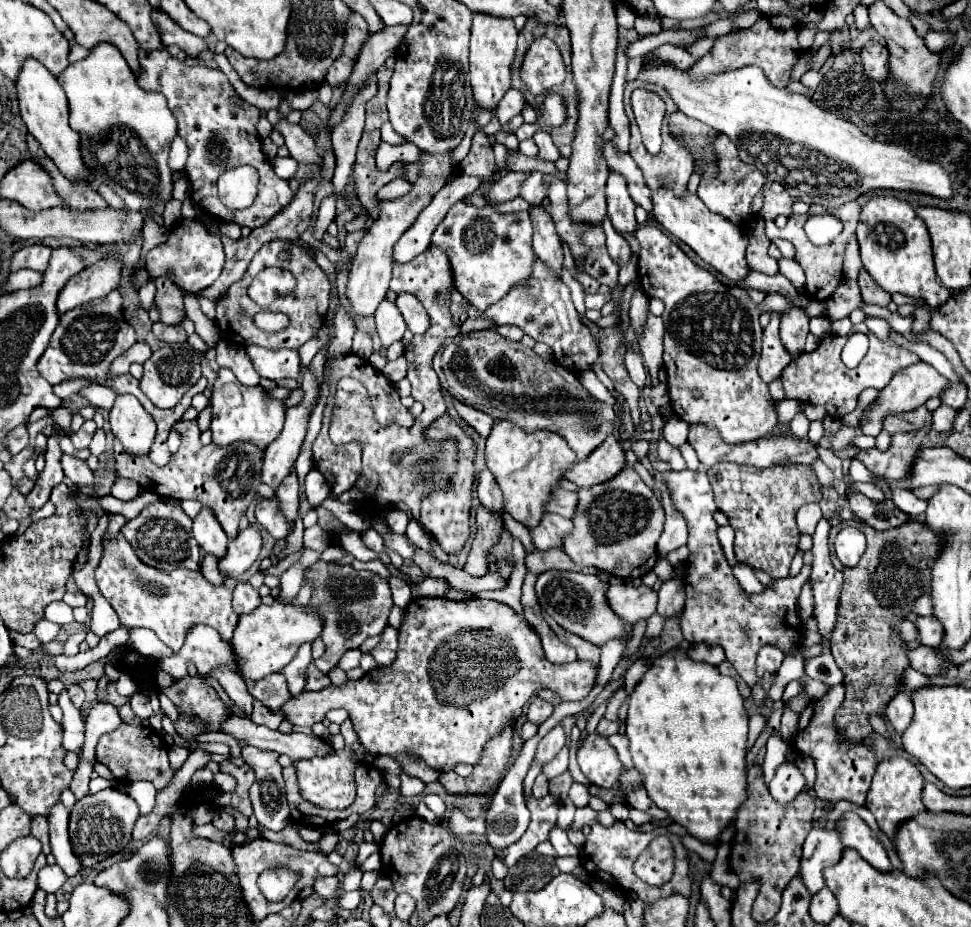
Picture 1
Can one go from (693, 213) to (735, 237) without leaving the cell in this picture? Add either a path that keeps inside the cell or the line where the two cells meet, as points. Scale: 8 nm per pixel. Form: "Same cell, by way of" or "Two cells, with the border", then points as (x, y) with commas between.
Same cell, by way of (714, 225)

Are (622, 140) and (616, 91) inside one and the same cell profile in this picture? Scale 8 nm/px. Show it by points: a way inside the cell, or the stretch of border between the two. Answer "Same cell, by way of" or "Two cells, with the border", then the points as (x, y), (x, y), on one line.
Same cell, by way of (617, 116)

